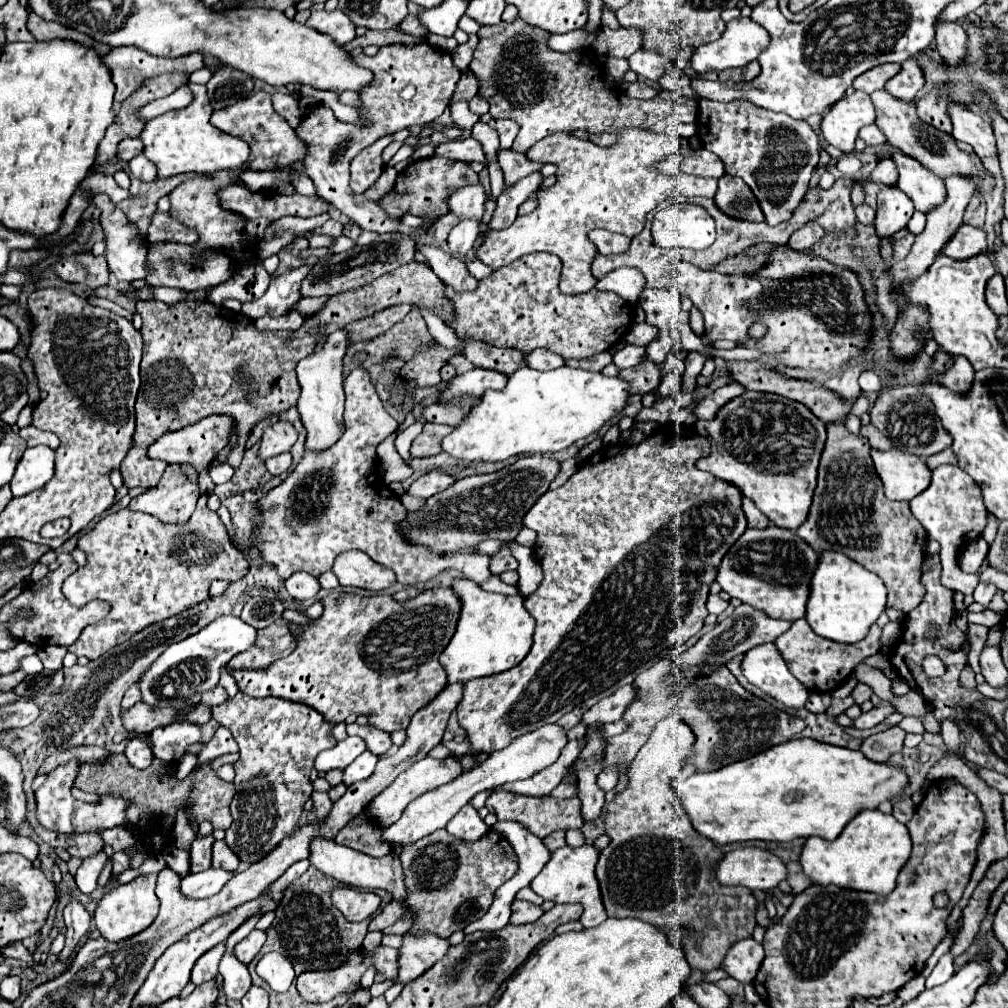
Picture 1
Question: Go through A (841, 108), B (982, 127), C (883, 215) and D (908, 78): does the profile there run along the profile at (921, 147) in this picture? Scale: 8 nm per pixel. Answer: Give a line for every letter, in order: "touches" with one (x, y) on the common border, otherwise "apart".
A: touches (873, 107)
B: touches (957, 140)
C: apart
D: touches (897, 96)

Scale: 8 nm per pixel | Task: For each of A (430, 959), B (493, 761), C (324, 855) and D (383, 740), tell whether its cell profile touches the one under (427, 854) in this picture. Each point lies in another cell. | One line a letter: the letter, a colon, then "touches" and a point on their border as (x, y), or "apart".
A: touches (428, 934)
B: touches (424, 837)
C: touches (402, 880)
D: apart

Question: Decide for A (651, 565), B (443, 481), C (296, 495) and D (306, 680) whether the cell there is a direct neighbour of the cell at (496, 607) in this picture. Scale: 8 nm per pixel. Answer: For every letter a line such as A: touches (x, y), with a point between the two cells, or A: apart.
A: touches (502, 671)
B: apart
C: touches (473, 581)
D: touches (451, 636)

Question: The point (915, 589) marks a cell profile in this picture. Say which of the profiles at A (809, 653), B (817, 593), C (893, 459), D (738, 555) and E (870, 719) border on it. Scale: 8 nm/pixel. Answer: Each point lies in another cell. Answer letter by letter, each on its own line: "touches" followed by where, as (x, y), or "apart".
A: apart
B: touches (865, 569)
C: touches (874, 467)
D: touches (807, 543)
E: apart

